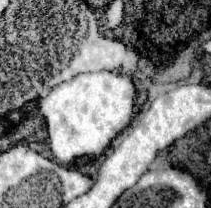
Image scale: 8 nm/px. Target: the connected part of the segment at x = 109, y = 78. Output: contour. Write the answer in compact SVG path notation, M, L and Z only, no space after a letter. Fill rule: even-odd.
M112 71L78 74L54 86L38 104L48 124L50 150L56 162L68 165L81 156L100 156L134 116L136 88L130 76Z

